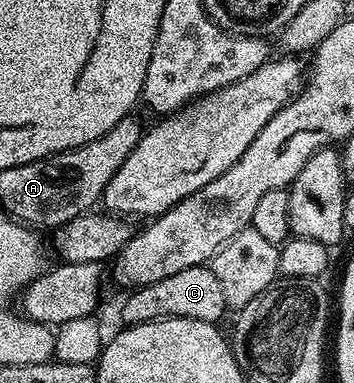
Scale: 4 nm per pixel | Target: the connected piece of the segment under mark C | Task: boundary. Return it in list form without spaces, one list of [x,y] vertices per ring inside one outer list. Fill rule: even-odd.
[[[205,264],[191,266],[187,270],[179,270],[179,274],[171,274],[154,284],[130,291],[121,308],[121,316],[126,325],[142,324],[152,320],[166,320],[168,316],[179,318],[195,318],[199,322],[217,324],[227,313],[222,283],[216,278],[212,269]]]

